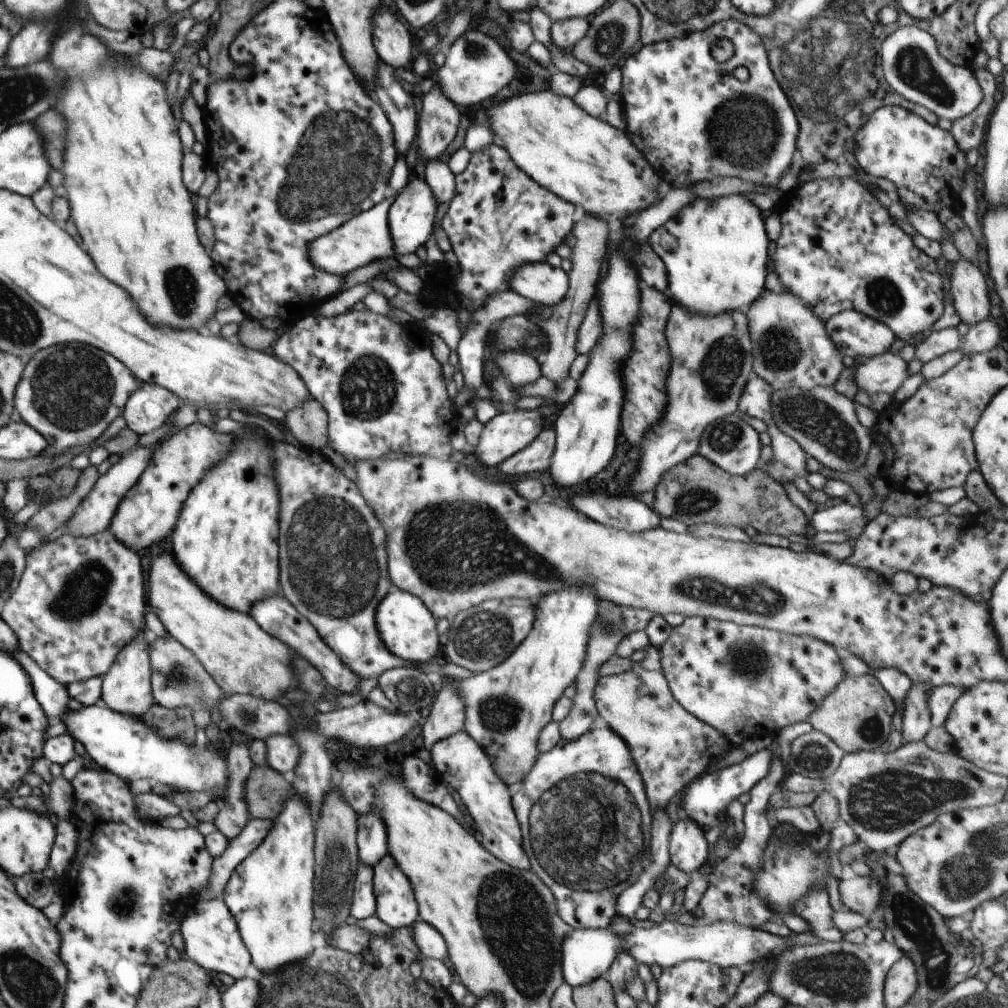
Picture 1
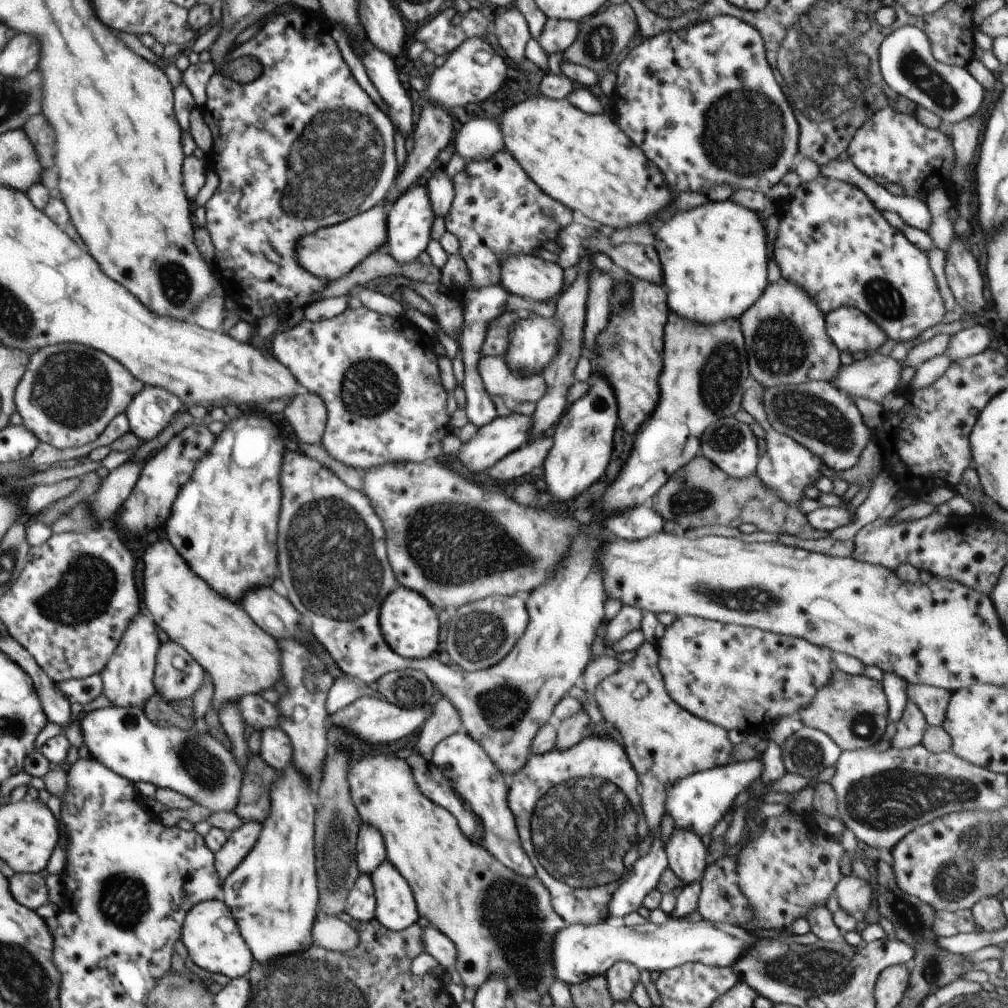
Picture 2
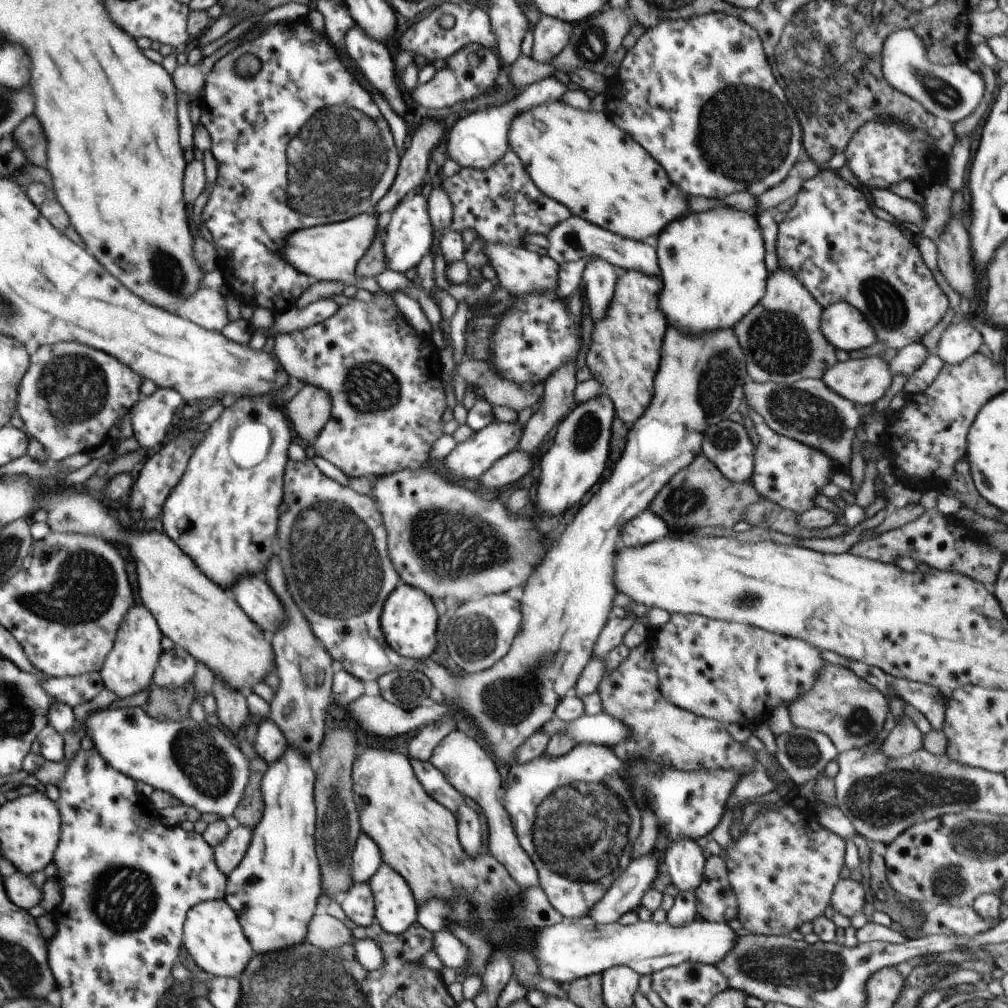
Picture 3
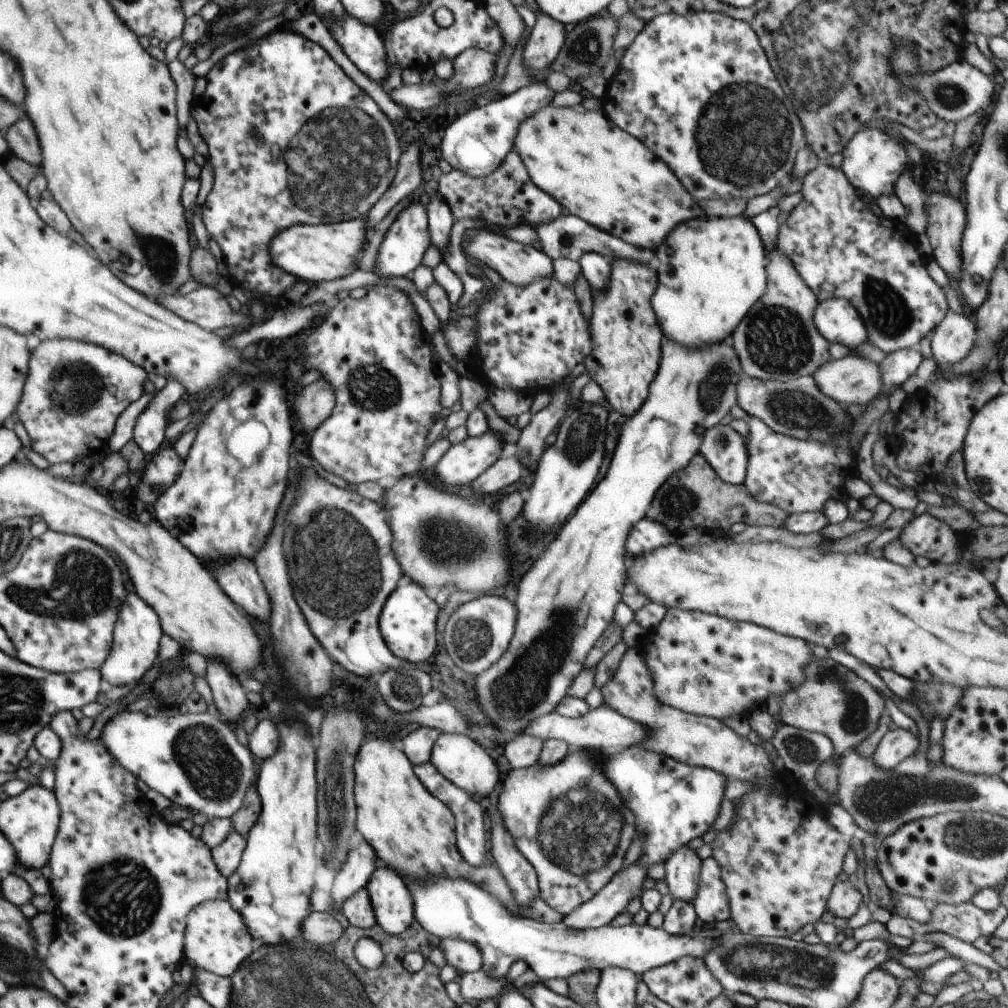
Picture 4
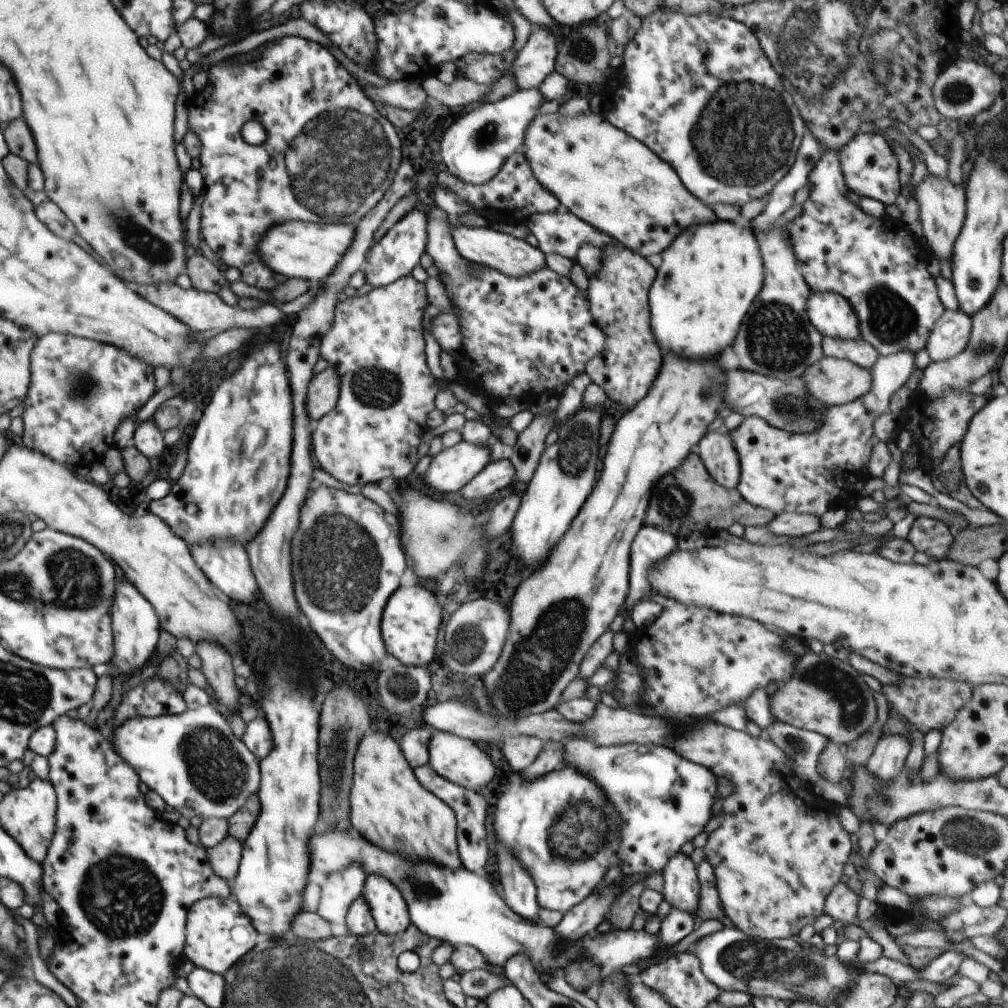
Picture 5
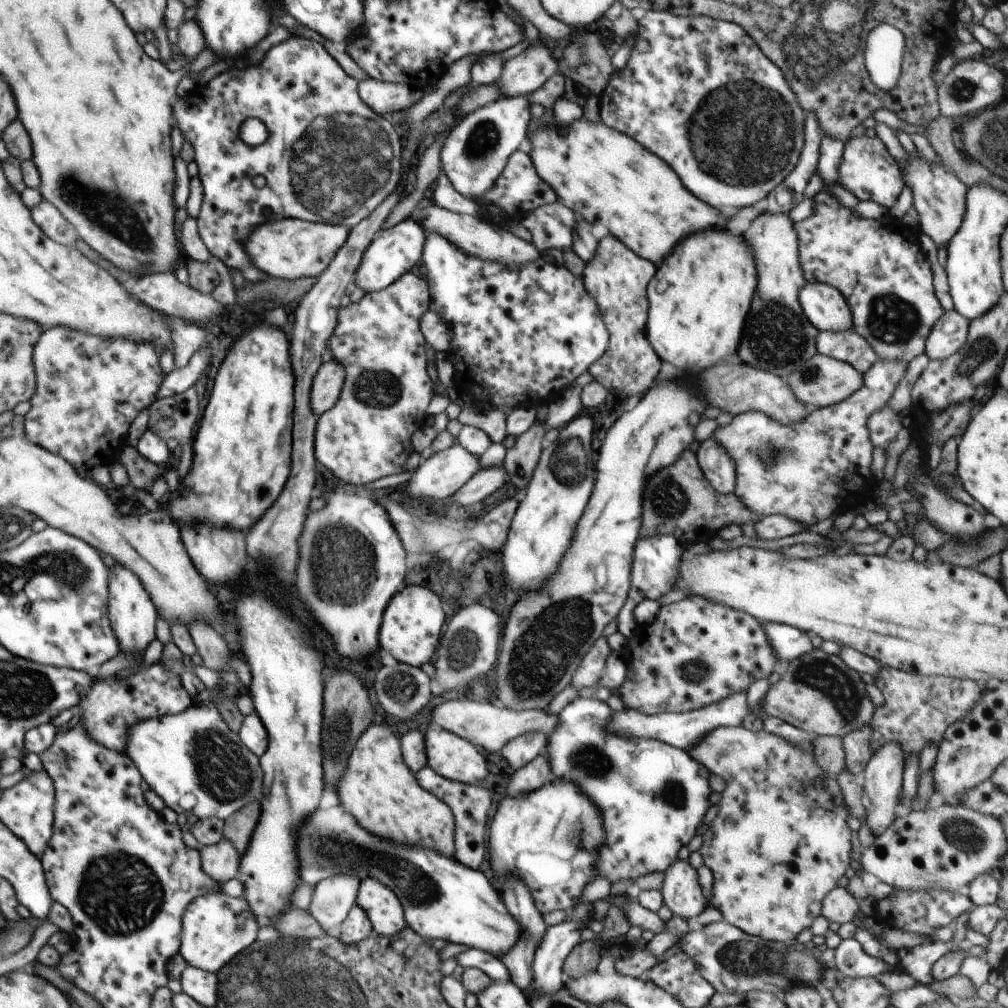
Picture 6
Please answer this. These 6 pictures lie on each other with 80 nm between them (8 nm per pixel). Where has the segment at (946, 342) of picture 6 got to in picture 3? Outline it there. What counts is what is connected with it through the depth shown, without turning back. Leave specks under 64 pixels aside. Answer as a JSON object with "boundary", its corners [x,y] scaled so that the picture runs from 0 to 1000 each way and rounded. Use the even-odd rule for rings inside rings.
{"boundary":[[[950,315],[935,329],[929,341],[930,353],[935,355],[935,359],[942,362],[954,360],[958,355],[975,346],[977,346],[977,340],[974,331]]]}

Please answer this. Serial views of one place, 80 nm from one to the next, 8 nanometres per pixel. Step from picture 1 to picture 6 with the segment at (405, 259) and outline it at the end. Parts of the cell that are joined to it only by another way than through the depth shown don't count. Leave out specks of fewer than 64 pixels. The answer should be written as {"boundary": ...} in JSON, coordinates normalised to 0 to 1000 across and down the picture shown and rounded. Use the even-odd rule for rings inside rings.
{"boundary":[[[276,217],[268,219],[254,225],[247,234],[245,243],[243,244],[246,254],[255,264],[267,275],[286,276],[310,276],[314,277],[319,271],[323,270],[325,264],[328,263],[332,252],[339,246],[347,232],[347,226],[343,223],[330,223],[329,221],[321,221],[319,219],[311,221],[300,217]]]}

